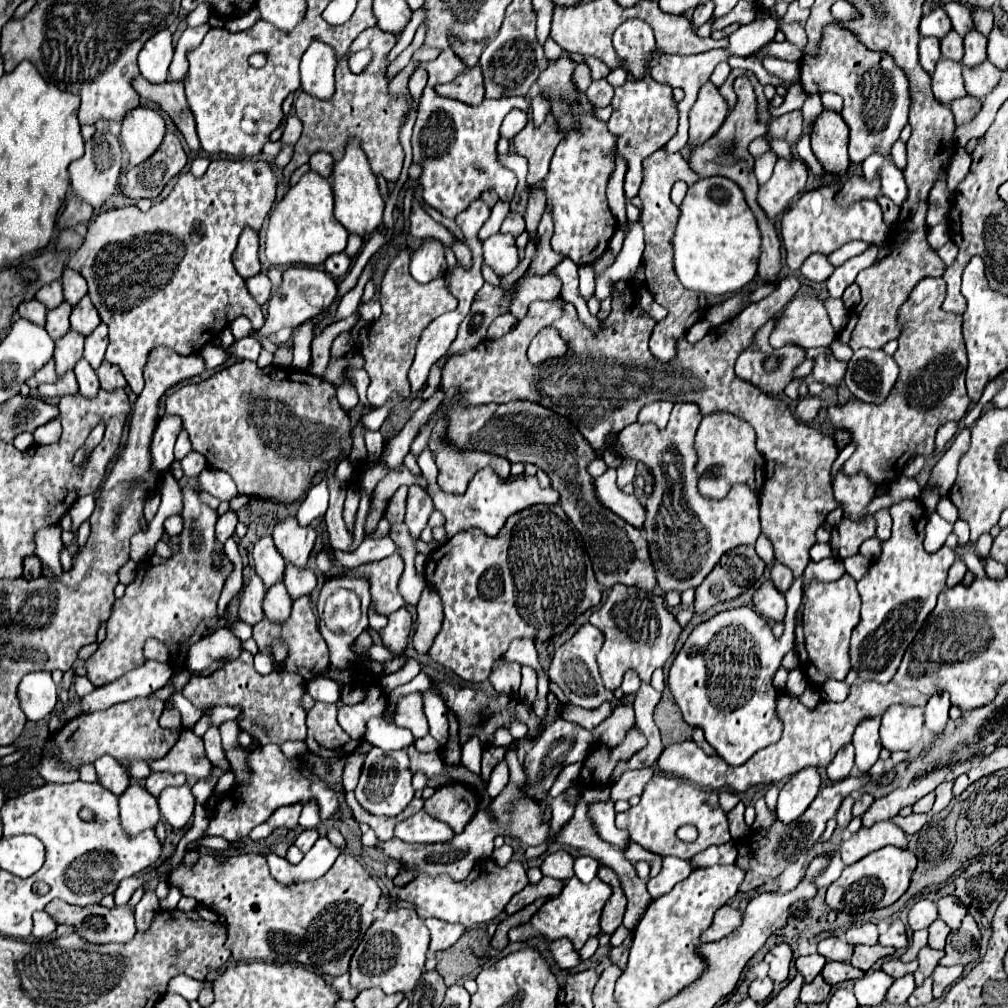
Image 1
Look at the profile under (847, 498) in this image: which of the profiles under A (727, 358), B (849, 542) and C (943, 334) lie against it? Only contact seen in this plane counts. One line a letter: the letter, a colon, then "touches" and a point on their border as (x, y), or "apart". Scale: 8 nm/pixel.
A: touches (833, 494)
B: touches (854, 520)
C: touches (863, 474)

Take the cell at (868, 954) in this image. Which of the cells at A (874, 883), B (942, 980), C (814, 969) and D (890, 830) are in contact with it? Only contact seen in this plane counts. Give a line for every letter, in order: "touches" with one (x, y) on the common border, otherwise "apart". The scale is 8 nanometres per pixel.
A: apart
B: apart
C: apart
D: apart

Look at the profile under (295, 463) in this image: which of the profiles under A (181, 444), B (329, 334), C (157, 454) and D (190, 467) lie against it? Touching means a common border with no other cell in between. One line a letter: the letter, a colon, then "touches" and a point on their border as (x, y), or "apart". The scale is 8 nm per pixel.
A: touches (189, 438)
B: touches (314, 374)
C: touches (177, 415)
D: touches (202, 455)

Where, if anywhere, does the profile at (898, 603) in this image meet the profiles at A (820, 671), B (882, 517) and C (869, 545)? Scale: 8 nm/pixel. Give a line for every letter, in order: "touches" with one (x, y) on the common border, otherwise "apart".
A: touches (856, 624)
B: touches (891, 525)
C: touches (879, 553)

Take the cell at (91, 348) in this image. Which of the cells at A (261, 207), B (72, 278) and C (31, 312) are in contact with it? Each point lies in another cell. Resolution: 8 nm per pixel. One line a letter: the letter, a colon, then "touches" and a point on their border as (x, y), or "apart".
A: touches (107, 339)
B: apart
C: apart

